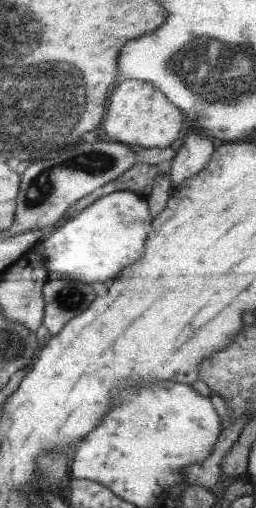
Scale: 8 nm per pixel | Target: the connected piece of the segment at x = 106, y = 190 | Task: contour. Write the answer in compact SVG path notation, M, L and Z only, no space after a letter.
M139 163L134 164L128 171L118 176L116 179L106 183L104 187L95 189L86 197L86 205L92 205L99 197L117 191L132 191L139 194L142 198L148 198L150 187L154 185L154 179L166 171L157 165Z

